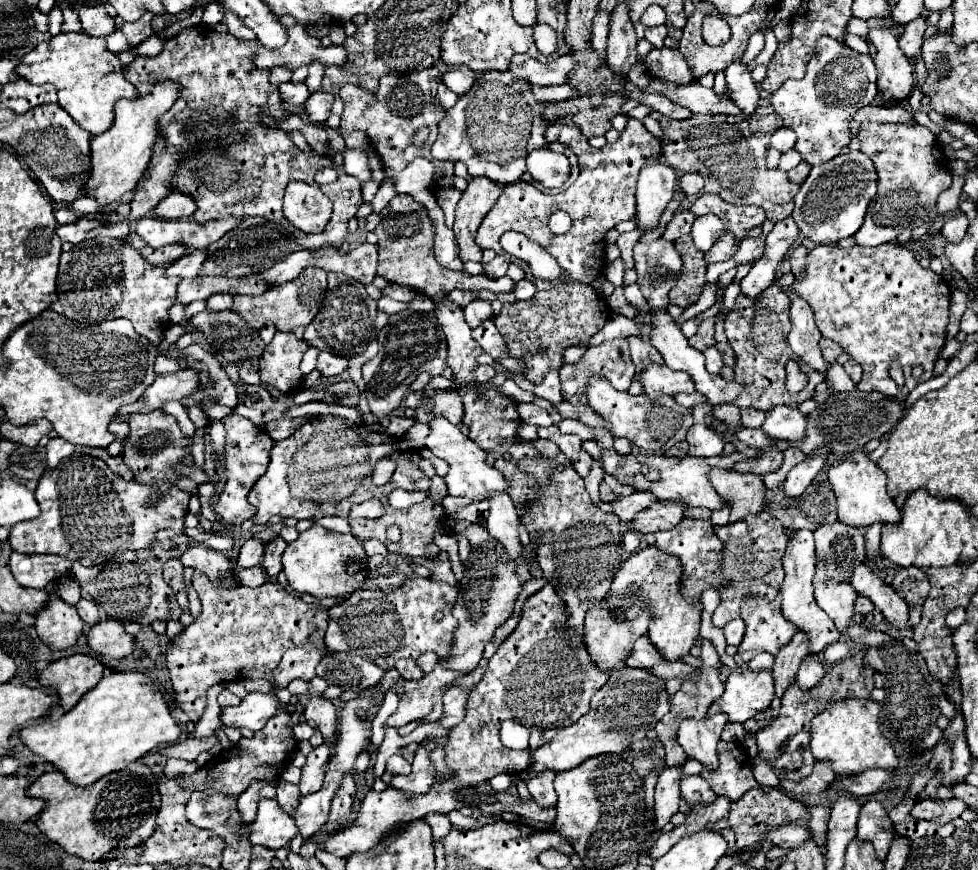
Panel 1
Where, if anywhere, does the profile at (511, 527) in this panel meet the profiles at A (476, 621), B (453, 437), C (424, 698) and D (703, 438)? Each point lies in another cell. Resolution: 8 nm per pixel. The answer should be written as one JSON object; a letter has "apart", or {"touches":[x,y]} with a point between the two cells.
{"A":{"touches":[502,546]},"B":{"touches":[496,494]},"C":"apart","D":"apart"}

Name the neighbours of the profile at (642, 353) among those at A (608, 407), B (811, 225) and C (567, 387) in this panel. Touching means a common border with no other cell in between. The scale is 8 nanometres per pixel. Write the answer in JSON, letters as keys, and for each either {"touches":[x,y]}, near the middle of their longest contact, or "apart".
{"A":"apart","B":"apart","C":{"touches":[630,356]}}

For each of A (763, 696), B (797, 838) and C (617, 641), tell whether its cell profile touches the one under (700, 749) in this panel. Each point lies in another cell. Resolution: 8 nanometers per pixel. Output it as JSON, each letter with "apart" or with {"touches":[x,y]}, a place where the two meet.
{"A":{"touches":[719,712]},"B":"apart","C":"apart"}

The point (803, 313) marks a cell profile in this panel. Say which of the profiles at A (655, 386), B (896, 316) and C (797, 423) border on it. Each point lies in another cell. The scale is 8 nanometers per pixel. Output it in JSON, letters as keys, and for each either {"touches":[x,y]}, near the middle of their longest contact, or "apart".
{"A":"apart","B":{"touches":[810,307]},"C":"apart"}

